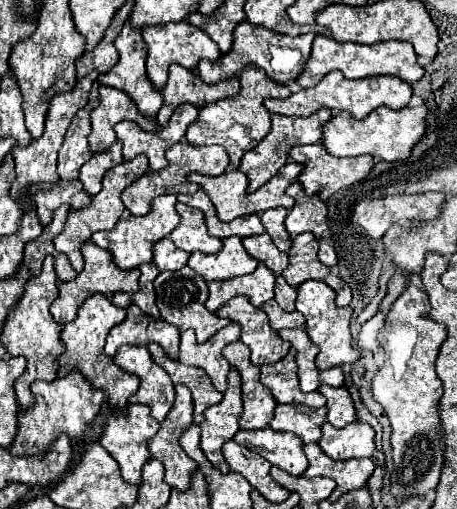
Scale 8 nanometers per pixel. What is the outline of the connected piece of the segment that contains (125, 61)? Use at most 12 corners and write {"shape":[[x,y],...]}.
{"shape":[[125,21],[117,65],[101,85],[125,91],[155,119],[161,93],[147,79],[141,31]]}

